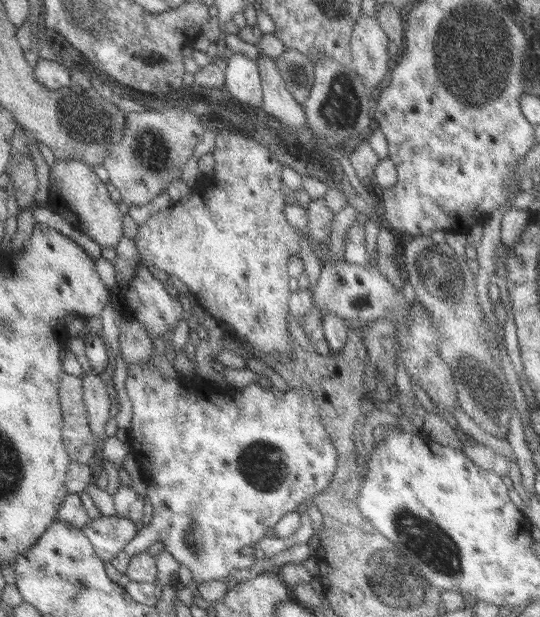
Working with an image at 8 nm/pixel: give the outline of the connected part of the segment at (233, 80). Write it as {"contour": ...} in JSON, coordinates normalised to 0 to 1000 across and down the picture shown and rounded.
{"contour":[[[431,88],[411,100],[415,139],[439,165],[476,175],[485,167],[485,146],[474,102],[448,88]]]}

